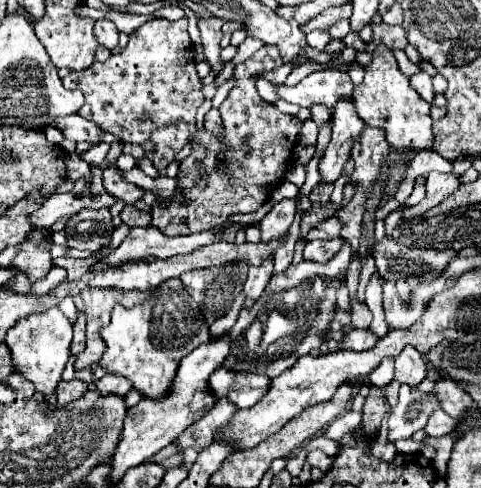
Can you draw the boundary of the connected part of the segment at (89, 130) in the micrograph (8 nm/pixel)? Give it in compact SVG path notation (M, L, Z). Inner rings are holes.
M69 115L65 119L55 121L57 129L63 131L63 135L71 141L87 141L87 143L99 143L99 137L103 137L103 131L93 125L91 121L83 119L81 115Z

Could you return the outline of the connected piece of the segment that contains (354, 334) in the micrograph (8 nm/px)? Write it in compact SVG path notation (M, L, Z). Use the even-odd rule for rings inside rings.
M353 329L345 335L343 347L349 351L351 349L353 351L365 351L365 349L371 349L377 341L379 341L379 337L371 329Z

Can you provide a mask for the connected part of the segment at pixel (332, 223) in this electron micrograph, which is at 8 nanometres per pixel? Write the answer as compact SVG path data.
M329 217L329 221L319 225L317 229L311 229L309 233L309 239L335 239L335 237L341 237L341 221L337 217Z

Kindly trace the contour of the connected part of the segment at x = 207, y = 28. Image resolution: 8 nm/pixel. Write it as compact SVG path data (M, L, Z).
M209 19L209 21L199 21L199 29L201 29L201 43L203 43L203 51L205 51L205 61L209 63L211 71L215 73L215 77L223 71L225 61L221 59L221 19Z

